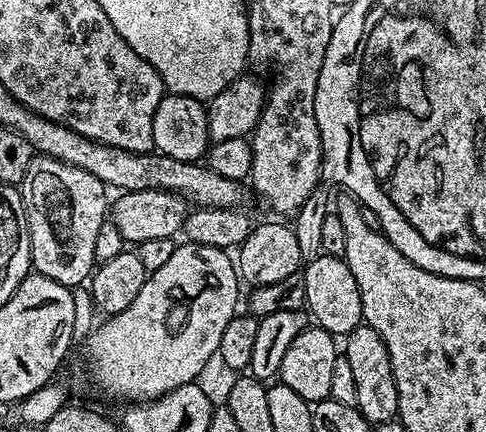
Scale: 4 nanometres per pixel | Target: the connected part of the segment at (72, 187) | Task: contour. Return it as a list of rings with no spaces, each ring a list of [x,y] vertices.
[[[39,155],[25,171],[21,192],[23,203],[27,206],[27,222],[31,232],[32,270],[68,287],[76,287],[82,281],[84,284],[97,265],[93,251],[97,231],[101,231],[103,222],[109,217],[108,186],[97,179],[97,175],[89,175],[89,171],[83,171],[81,167],[73,167],[64,161]]]

